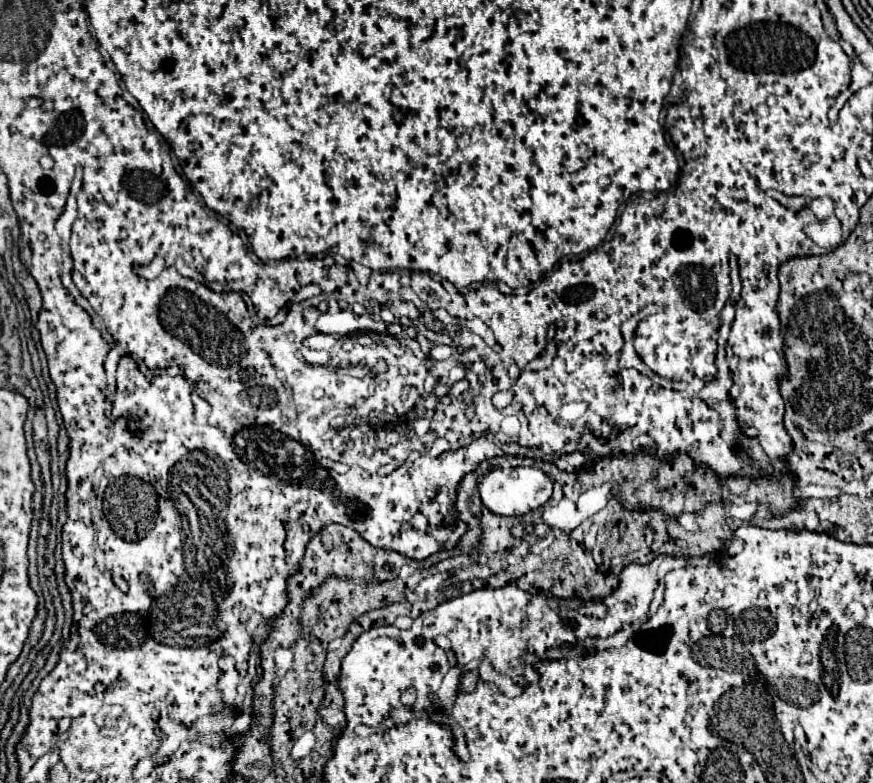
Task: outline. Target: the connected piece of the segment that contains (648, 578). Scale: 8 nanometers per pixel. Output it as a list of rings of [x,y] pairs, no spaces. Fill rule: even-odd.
[[[651,562],[647,566],[643,566],[643,570],[635,568],[635,574],[631,574],[631,578],[635,578],[635,582],[619,582],[619,588],[613,592],[613,596],[608,596],[603,600],[604,605],[607,608],[606,617],[603,619],[586,619],[581,618],[576,610],[568,610],[570,618],[574,618],[574,629],[575,635],[578,640],[585,638],[607,638],[613,635],[615,632],[621,630],[625,625],[631,625],[641,620],[642,616],[648,615],[648,609],[650,602],[652,601],[655,588],[657,588],[657,570],[655,566],[659,566],[659,562]]]

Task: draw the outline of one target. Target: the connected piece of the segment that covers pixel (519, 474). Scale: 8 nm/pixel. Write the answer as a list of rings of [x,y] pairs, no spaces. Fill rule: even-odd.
[[[499,468],[491,470],[479,484],[479,494],[483,504],[499,516],[523,516],[551,498],[553,482],[549,476],[537,468]]]

